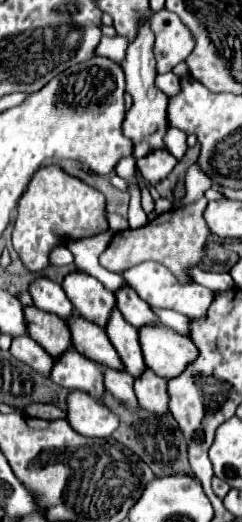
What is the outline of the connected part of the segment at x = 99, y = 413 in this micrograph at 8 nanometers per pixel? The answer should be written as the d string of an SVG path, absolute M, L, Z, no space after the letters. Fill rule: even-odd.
M72 390L66 396L66 406L66 420L82 436L106 438L118 428L118 418L90 394Z

